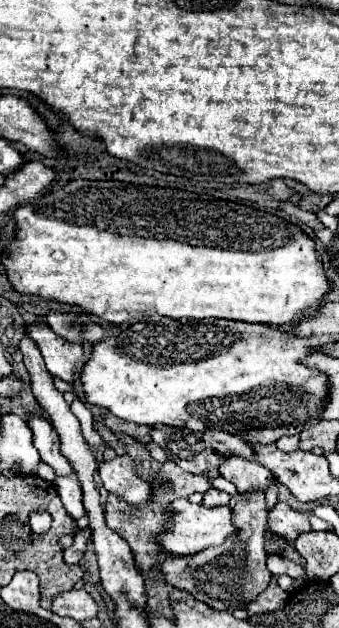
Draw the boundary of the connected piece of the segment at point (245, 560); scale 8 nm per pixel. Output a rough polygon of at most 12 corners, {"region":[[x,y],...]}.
{"region":[[264,492],[234,504],[224,544],[168,558],[158,578],[218,612],[268,588]]}

